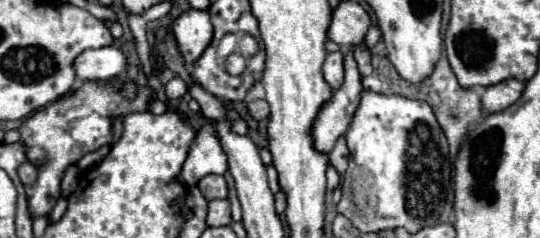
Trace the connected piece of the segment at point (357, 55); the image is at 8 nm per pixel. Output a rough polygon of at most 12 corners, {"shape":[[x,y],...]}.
{"shape":[[364,44],[354,50],[360,76],[372,74],[370,52]]}

